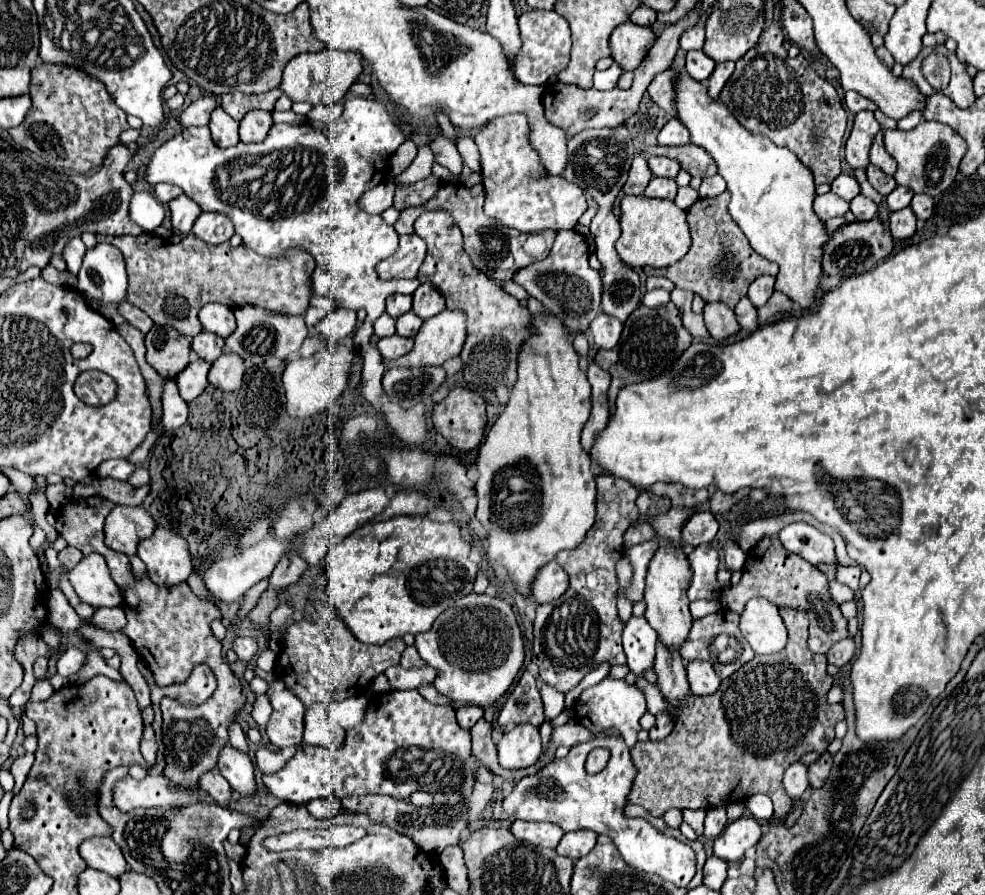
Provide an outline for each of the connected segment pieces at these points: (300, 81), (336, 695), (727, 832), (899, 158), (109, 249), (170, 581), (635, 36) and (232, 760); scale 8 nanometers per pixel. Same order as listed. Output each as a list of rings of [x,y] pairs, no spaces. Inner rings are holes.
[[[324,49],[320,53],[302,53],[296,55],[296,59],[292,59],[286,65],[280,89],[292,101],[306,101],[310,105],[332,105],[342,101],[342,97],[356,81],[360,71],[362,71],[362,61],[358,53],[340,53],[330,49]]]
[[[310,599],[310,605],[310,615],[286,627],[282,651],[274,669],[274,675],[304,703],[306,709],[314,703],[330,705],[332,701],[342,701],[344,697],[362,693],[362,689],[366,693],[372,677],[382,675],[388,667],[400,663],[400,655],[406,647],[402,639],[386,641],[386,645],[364,645],[352,637],[352,631],[348,631],[334,607],[320,599]]]
[[[740,817],[724,827],[724,833],[714,839],[714,855],[724,861],[742,861],[744,851],[760,839],[762,827],[754,817]]]
[[[920,121],[910,131],[886,129],[884,147],[898,163],[898,169],[894,173],[896,183],[912,189],[914,193],[924,193],[930,197],[936,197],[954,183],[958,165],[966,153],[964,139],[940,121]]]
[[[96,243],[86,251],[78,273],[78,291],[86,299],[102,299],[114,311],[124,301],[126,287],[126,263],[120,249],[110,243]]]
[[[156,527],[156,533],[138,545],[138,557],[148,569],[148,577],[158,587],[174,587],[188,581],[194,563],[188,543],[166,527]]]
[[[626,21],[618,25],[610,35],[612,57],[624,71],[632,71],[646,57],[654,41],[656,35],[652,33],[650,27],[640,27],[632,21]]]
[[[226,743],[218,753],[218,765],[216,767],[218,767],[220,775],[232,785],[234,791],[238,791],[244,797],[254,795],[254,791],[256,791],[254,765],[244,751]]]

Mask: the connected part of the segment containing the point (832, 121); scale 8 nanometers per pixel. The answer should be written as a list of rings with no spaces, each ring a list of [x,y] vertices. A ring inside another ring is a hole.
[[[772,23],[760,35],[758,43],[736,63],[718,99],[732,111],[744,129],[766,135],[776,145],[796,153],[812,171],[816,185],[832,183],[840,175],[838,149],[846,131],[846,111],[836,89],[814,71],[810,59],[790,59],[782,43],[784,33],[780,25]],[[816,135],[820,141],[816,141]]]

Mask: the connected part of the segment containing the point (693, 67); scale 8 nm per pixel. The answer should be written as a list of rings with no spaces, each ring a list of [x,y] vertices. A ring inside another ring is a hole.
[[[688,51],[686,53],[684,69],[692,79],[706,81],[710,77],[710,73],[714,71],[714,67],[716,67],[716,63],[708,55],[704,55],[704,51]]]

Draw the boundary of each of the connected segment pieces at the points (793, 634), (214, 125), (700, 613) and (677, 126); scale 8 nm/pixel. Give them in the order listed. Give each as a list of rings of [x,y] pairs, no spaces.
[[[780,609],[788,629],[788,643],[780,653],[756,655],[732,677],[724,679],[716,695],[692,697],[682,703],[678,727],[662,741],[638,741],[632,749],[636,779],[628,793],[628,803],[642,805],[652,817],[662,817],[668,809],[710,809],[720,801],[746,801],[754,793],[766,793],[774,803],[774,817],[782,819],[792,809],[792,799],[784,793],[782,773],[798,757],[810,751],[826,751],[834,739],[834,725],[844,719],[842,705],[828,705],[826,693],[832,677],[826,673],[826,657],[808,649],[808,617],[794,609]]]
[[[216,107],[212,111],[208,127],[212,133],[212,141],[220,147],[232,147],[240,141],[238,139],[238,121],[232,119],[222,107]]]
[[[694,601],[694,603],[690,603],[690,613],[692,613],[692,617],[696,619],[696,617],[704,617],[704,615],[708,615],[708,613],[714,613],[716,609],[720,609],[722,605],[718,603],[718,601]]]
[[[670,119],[658,133],[658,145],[668,145],[668,143],[684,145],[688,141],[690,141],[690,133],[678,119]]]

